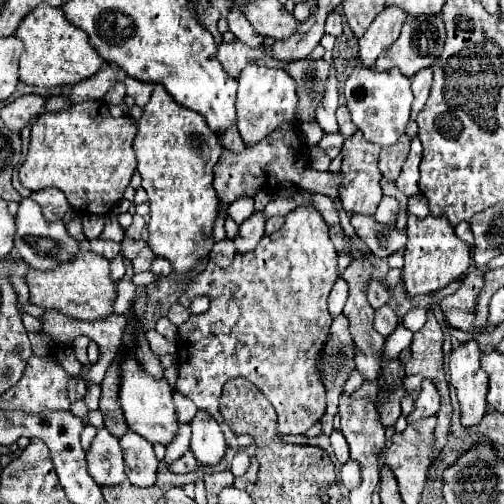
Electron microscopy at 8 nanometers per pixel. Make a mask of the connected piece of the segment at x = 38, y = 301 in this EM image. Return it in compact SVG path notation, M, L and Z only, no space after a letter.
M93 251L77 253L73 259L65 263L57 263L55 269L39 271L33 267L27 267L25 283L31 293L31 303L49 311L59 311L73 319L93 321L93 319L105 319L111 315L111 303L115 299L115 283L109 277L109 261Z

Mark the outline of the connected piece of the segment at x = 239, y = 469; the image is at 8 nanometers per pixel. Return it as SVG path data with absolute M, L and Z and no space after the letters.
M239 449L239 451L235 453L235 457L233 457L231 473L233 473L233 475L243 475L243 473L247 471L247 467L249 467L249 455L247 455L243 449Z

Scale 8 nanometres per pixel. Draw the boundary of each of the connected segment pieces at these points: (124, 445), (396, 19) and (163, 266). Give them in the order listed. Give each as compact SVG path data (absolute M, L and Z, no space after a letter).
M127 431L121 437L121 449L125 459L125 473L127 479L137 487L149 487L155 485L155 473L157 473L157 457L153 453L153 445L145 441L141 435Z
M399 7L383 9L367 27L365 35L359 39L359 61L365 67L373 67L379 53L385 51L385 47L389 47L399 37L405 21L407 15Z
M155 257L153 265L151 265L151 271L153 271L157 277L165 277L165 275L169 275L171 269L173 269L171 263L169 263L167 259L163 259L163 257Z

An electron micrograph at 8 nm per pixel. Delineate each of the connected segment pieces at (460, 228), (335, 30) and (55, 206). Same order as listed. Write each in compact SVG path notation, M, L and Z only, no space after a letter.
M467 221L459 223L459 225L455 227L455 233L457 233L457 237L459 237L461 241L465 241L470 247L474 245L474 236L473 233L471 233L471 227L469 227Z
M331 11L327 15L327 21L325 21L325 33L333 35L333 37L339 37L341 31L343 31L343 17L337 11Z
M41 189L41 191L35 191L31 193L31 199L35 199L45 215L45 219L49 221L61 221L69 215L71 207L63 195L63 191L59 189Z

